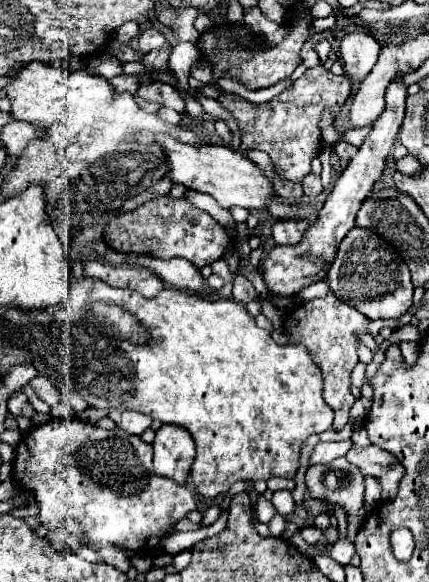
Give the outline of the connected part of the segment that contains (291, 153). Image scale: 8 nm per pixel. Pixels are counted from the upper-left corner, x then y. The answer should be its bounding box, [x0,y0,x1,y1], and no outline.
[217,65,351,183]

